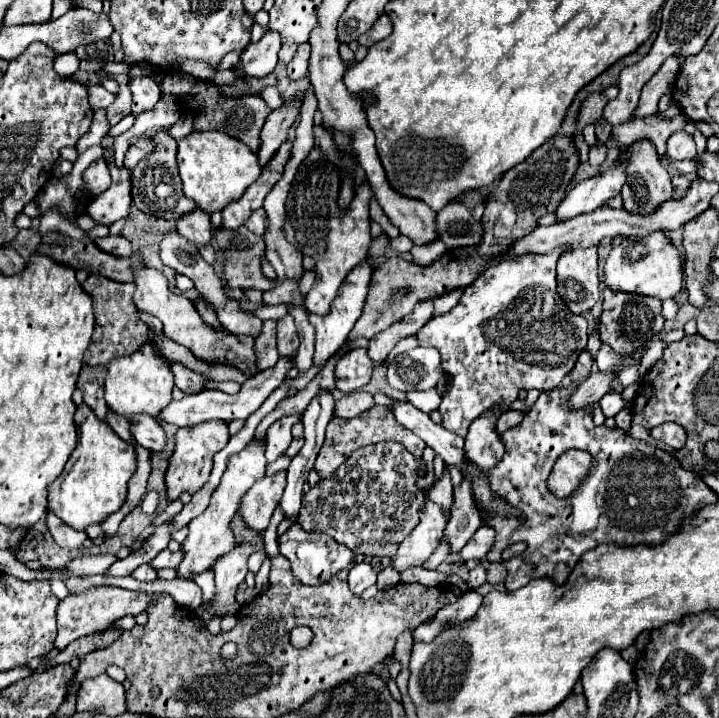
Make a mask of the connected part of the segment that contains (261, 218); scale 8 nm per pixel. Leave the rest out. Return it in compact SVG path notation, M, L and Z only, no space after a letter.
M255 210L255 212L249 216L249 220L245 222L245 226L247 226L251 232L259 234L259 236L263 236L263 234L265 234L265 224L267 224L265 210Z

